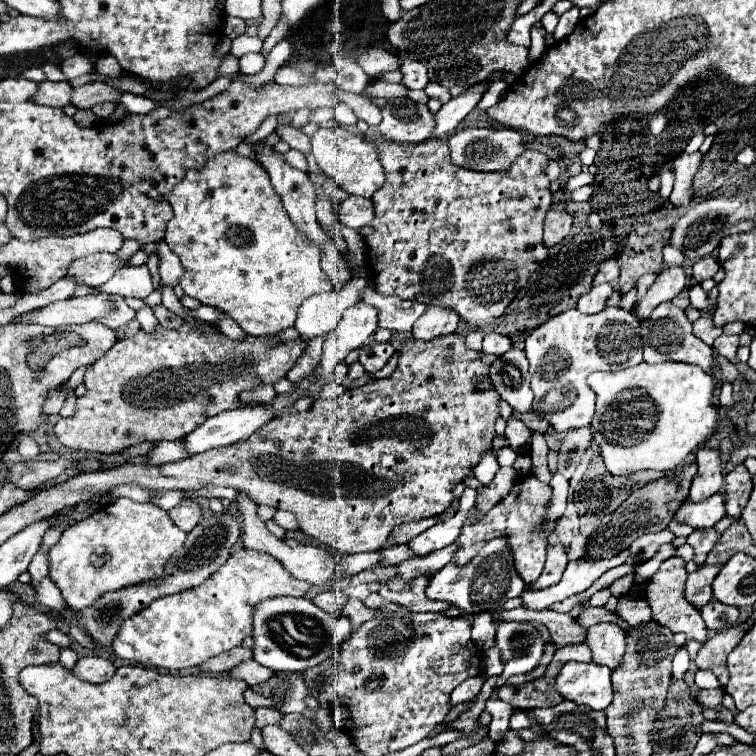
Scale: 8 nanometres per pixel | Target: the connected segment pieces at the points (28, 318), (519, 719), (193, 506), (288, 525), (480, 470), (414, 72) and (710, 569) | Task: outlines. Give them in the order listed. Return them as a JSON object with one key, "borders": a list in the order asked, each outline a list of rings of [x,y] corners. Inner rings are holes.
{"borders":[[[[93,294],[93,296],[83,296],[83,298],[67,298],[67,300],[59,300],[53,304],[47,304],[39,310],[27,312],[21,322],[23,324],[39,324],[39,326],[69,326],[69,324],[85,324],[85,322],[101,322],[113,330],[121,328],[123,324],[131,322],[135,318],[135,312],[127,306],[127,302],[123,300],[123,296],[115,296],[115,294]]],[[[516,710],[509,721],[509,728],[512,730],[530,729],[531,722],[524,711]]],[[[185,498],[183,502],[181,502],[181,506],[177,506],[177,508],[173,508],[171,512],[169,512],[169,518],[181,528],[181,530],[185,530],[185,532],[189,532],[199,520],[201,520],[201,508],[197,506],[197,502],[195,500],[191,500],[191,498]]],[[[277,510],[275,516],[273,516],[273,520],[275,520],[275,524],[279,524],[285,530],[297,530],[299,528],[297,518],[291,512],[285,512],[285,510]]],[[[491,450],[491,452],[483,454],[483,460],[474,467],[474,475],[478,481],[487,485],[495,478],[497,470],[499,470],[499,464],[497,464],[497,458],[493,456],[493,450]]],[[[401,60],[401,74],[403,80],[401,84],[407,84],[407,88],[425,88],[429,78],[427,78],[427,70],[423,68],[423,64],[419,64],[419,60]]],[[[701,566],[699,570],[691,572],[687,578],[687,590],[685,596],[691,604],[695,604],[695,608],[705,606],[711,598],[713,598],[713,590],[711,590],[711,582],[715,580],[715,576],[719,574],[721,566]]]]}

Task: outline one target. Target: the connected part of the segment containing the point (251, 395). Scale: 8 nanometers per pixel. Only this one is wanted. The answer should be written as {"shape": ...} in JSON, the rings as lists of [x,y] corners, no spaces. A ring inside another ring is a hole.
{"shape":[[[261,385],[251,391],[244,391],[240,395],[241,404],[247,404],[252,401],[263,402],[269,404],[275,397],[274,387],[271,385]]]}

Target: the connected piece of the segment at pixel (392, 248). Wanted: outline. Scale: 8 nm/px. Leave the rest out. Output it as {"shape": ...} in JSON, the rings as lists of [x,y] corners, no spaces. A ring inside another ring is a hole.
{"shape":[[[441,138],[421,144],[381,140],[377,150],[385,170],[385,184],[371,198],[375,218],[359,228],[359,234],[369,248],[369,266],[379,292],[427,306],[453,308],[473,328],[503,316],[537,270],[537,262],[543,262],[549,254],[549,248],[543,244],[543,222],[553,204],[549,178],[543,172],[549,158],[537,150],[527,150],[505,172],[475,172],[455,166],[447,154],[447,140]]]}

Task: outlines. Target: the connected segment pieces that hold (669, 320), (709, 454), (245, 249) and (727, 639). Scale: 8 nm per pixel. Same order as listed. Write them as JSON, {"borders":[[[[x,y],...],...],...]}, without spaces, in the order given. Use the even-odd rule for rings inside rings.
{"borders":[[[[663,302],[663,304],[659,304],[657,310],[653,310],[651,320],[657,320],[659,324],[645,326],[645,334],[641,334],[641,340],[643,340],[643,360],[647,364],[665,362],[665,360],[697,364],[697,366],[703,368],[703,372],[713,376],[713,370],[711,370],[711,364],[715,362],[713,350],[703,340],[693,336],[693,332],[691,332],[693,324],[687,320],[687,316],[685,316],[685,312],[681,308],[673,306],[671,302]]],[[[703,446],[695,456],[697,456],[699,470],[697,470],[697,476],[693,478],[689,500],[701,502],[721,490],[723,466],[721,466],[721,454],[717,448]]],[[[235,150],[213,156],[203,168],[187,172],[187,176],[173,188],[169,204],[173,208],[173,218],[167,224],[165,242],[181,258],[183,276],[179,284],[183,292],[201,304],[221,308],[247,334],[273,336],[291,328],[303,300],[333,288],[319,264],[319,246],[309,242],[307,236],[297,230],[287,216],[281,198],[273,190],[269,174],[251,158],[239,156]]],[[[743,622],[733,628],[725,628],[723,632],[717,632],[717,638],[707,640],[701,650],[697,652],[697,666],[701,670],[710,670],[719,678],[719,682],[725,686],[729,680],[727,674],[727,656],[729,652],[739,644],[743,634],[751,628],[751,622]]]]}

